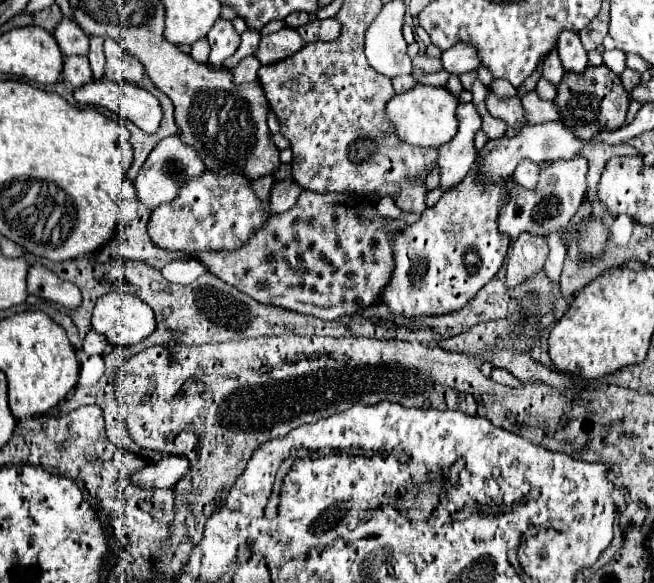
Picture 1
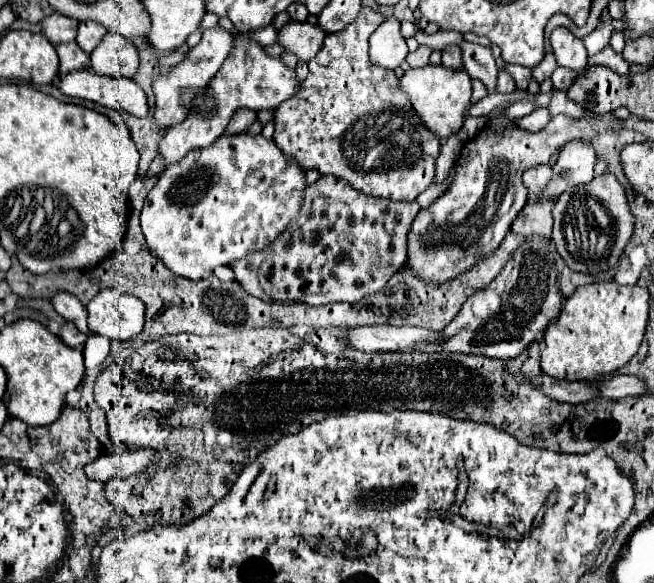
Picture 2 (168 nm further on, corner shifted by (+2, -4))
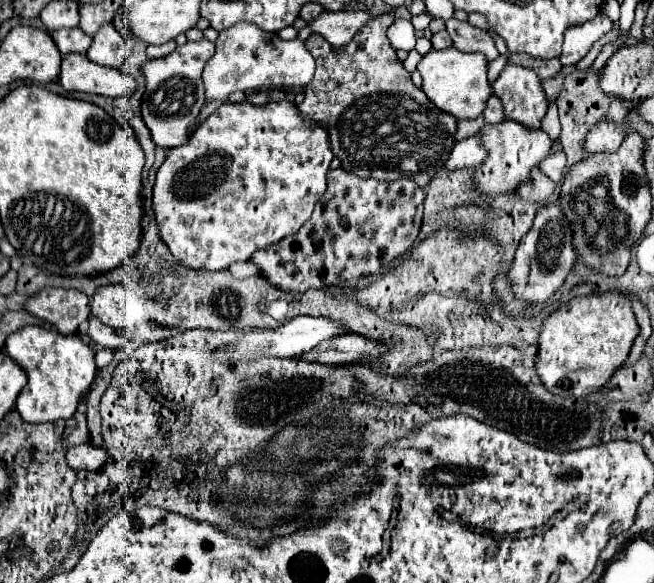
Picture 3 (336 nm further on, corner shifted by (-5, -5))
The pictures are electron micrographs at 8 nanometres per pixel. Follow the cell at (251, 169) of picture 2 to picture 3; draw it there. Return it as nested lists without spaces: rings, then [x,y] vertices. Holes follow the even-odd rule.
[[[282,101],[282,103],[268,103],[264,107],[256,107],[252,103],[240,103],[240,105],[222,105],[218,107],[194,133],[194,137],[186,143],[180,145],[178,149],[172,149],[170,155],[166,157],[166,161],[162,163],[162,167],[156,173],[156,185],[154,185],[154,199],[152,199],[152,207],[154,207],[154,215],[156,215],[156,227],[160,231],[160,239],[168,245],[168,249],[172,251],[174,259],[182,265],[186,265],[188,269],[206,269],[206,271],[222,271],[226,269],[232,261],[250,261],[250,257],[258,251],[258,249],[266,249],[278,241],[282,241],[288,235],[294,235],[312,215],[314,205],[318,203],[318,199],[324,195],[326,191],[326,173],[328,173],[328,165],[332,161],[332,151],[328,147],[328,135],[322,127],[318,125],[310,125],[304,123],[300,119],[298,107]]]

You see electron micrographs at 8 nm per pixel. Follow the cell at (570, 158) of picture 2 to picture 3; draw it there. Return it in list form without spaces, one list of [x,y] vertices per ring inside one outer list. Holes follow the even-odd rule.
[[[610,121],[596,123],[584,141],[584,157],[592,157],[594,153],[614,151],[620,147],[622,139],[626,135],[626,123],[620,127],[614,127]]]

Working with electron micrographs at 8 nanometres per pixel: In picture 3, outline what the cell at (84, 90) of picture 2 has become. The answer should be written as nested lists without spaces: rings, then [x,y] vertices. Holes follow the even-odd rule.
[[[78,53],[64,55],[60,85],[66,91],[92,93],[112,99],[132,97],[136,93],[136,81],[132,77],[128,77],[118,69],[102,67],[90,61],[86,55],[78,55]]]

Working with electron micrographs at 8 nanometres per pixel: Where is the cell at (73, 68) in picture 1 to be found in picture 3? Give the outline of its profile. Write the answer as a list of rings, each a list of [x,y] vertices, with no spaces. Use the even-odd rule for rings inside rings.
[[[80,27],[76,29],[58,29],[52,33],[54,43],[58,45],[62,55],[70,55],[70,53],[86,53],[92,45],[92,39],[88,35],[82,33]]]

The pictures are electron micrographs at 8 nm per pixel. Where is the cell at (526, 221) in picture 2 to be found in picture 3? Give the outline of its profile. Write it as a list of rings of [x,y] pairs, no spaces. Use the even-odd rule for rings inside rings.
[[[534,169],[528,185],[522,185],[518,189],[518,195],[522,197],[522,201],[538,203],[542,207],[542,205],[548,205],[550,203],[550,197],[554,193],[554,187],[556,187],[556,183],[552,183],[546,175],[542,175],[540,169]]]

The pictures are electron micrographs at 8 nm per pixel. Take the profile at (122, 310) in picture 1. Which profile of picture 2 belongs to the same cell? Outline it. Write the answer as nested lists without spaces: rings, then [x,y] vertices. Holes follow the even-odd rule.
[[[115,288],[101,290],[89,304],[89,328],[95,334],[129,340],[143,330],[145,306],[139,298]]]

